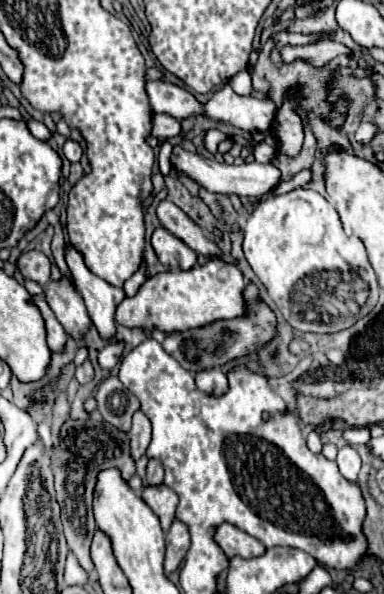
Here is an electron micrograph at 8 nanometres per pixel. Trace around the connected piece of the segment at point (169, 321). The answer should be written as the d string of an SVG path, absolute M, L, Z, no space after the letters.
M212 259L206 265L196 265L190 271L174 269L146 279L132 299L124 299L118 305L116 321L124 327L156 325L164 333L198 329L212 321L226 321L248 315L244 289L244 275L234 263Z

